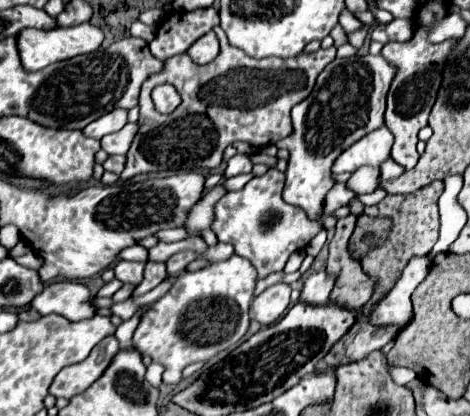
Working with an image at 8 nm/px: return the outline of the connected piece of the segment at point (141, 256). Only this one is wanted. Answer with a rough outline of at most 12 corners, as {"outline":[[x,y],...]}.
{"outline":[[140,244],[126,248],[120,258],[126,261],[146,262],[148,248]]}

